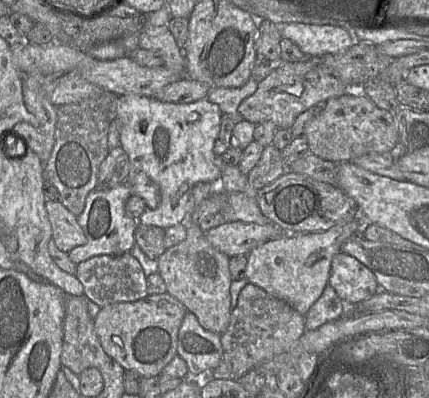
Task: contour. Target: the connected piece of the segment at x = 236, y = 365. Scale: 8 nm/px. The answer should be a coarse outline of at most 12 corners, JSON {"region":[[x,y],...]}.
{"region":[[248,283],[207,377],[238,381],[289,350],[305,316]]}

